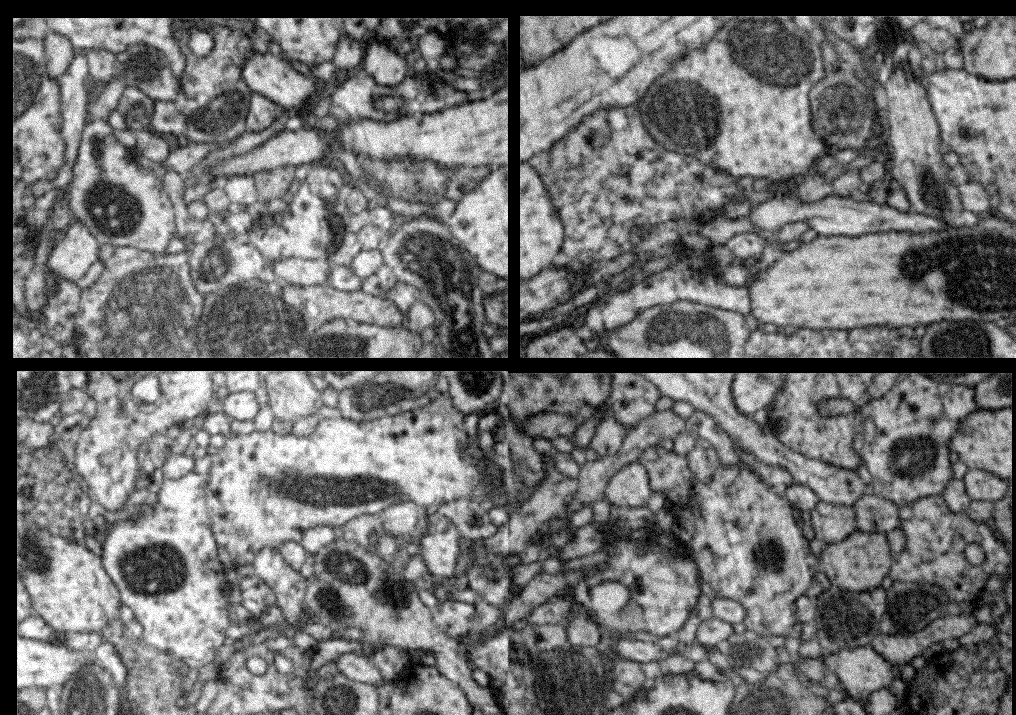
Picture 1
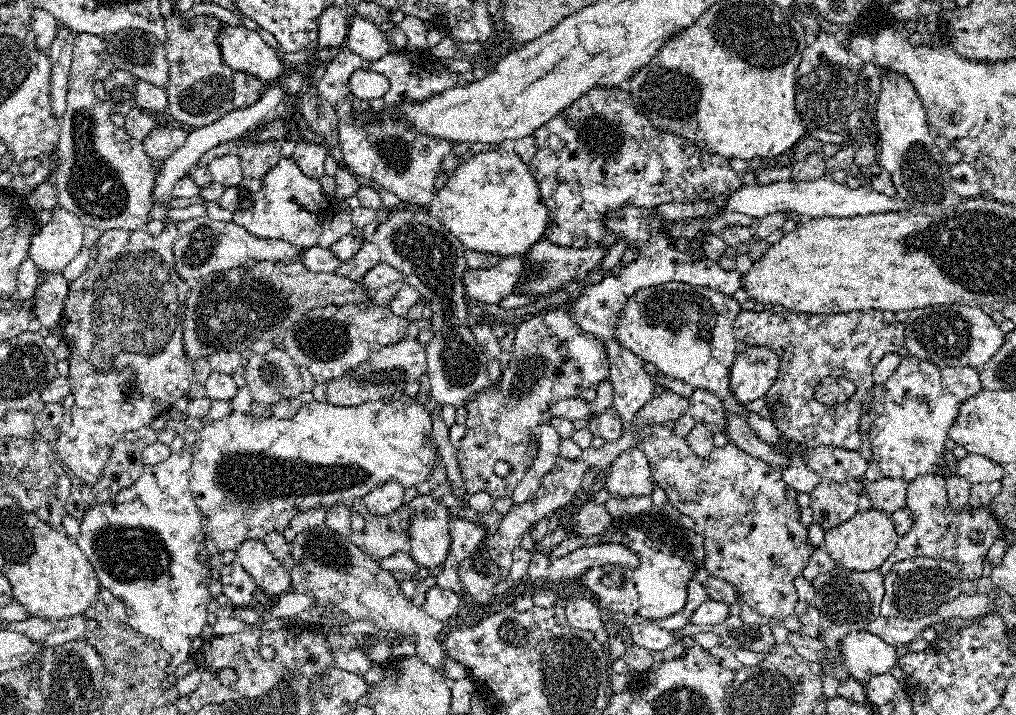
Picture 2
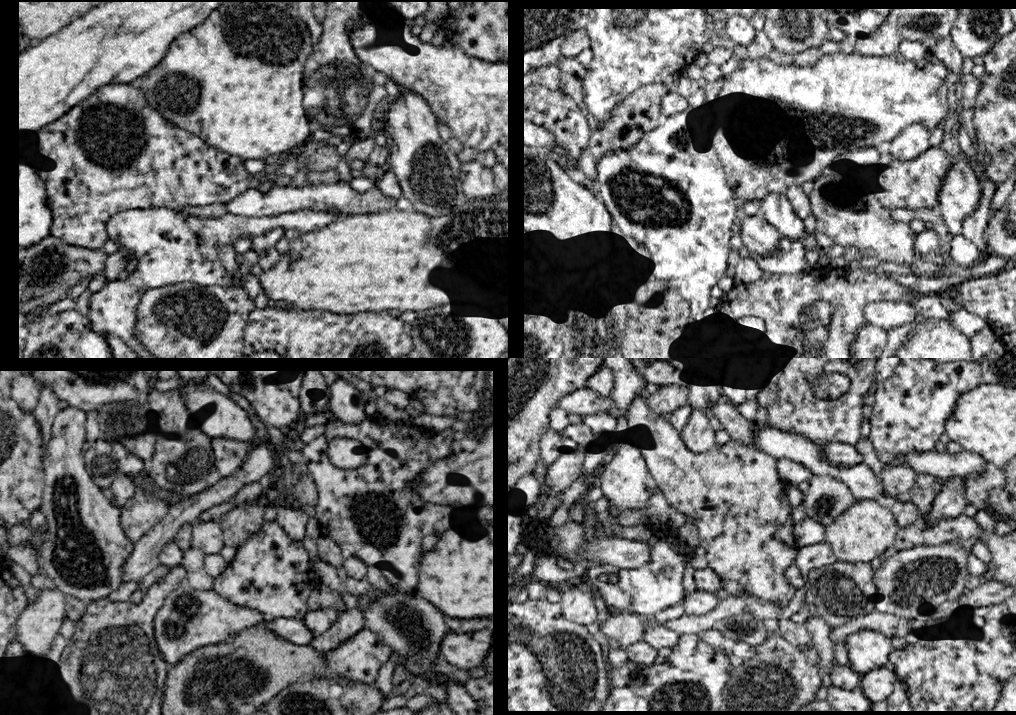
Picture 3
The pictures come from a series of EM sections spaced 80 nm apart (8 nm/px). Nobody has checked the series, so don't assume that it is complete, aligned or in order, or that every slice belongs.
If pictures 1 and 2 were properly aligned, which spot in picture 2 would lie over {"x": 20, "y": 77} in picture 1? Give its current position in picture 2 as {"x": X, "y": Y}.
{"x": 7, "y": 59}

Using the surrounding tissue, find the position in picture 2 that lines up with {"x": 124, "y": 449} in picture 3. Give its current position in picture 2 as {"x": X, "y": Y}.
{"x": 140, "y": 78}

